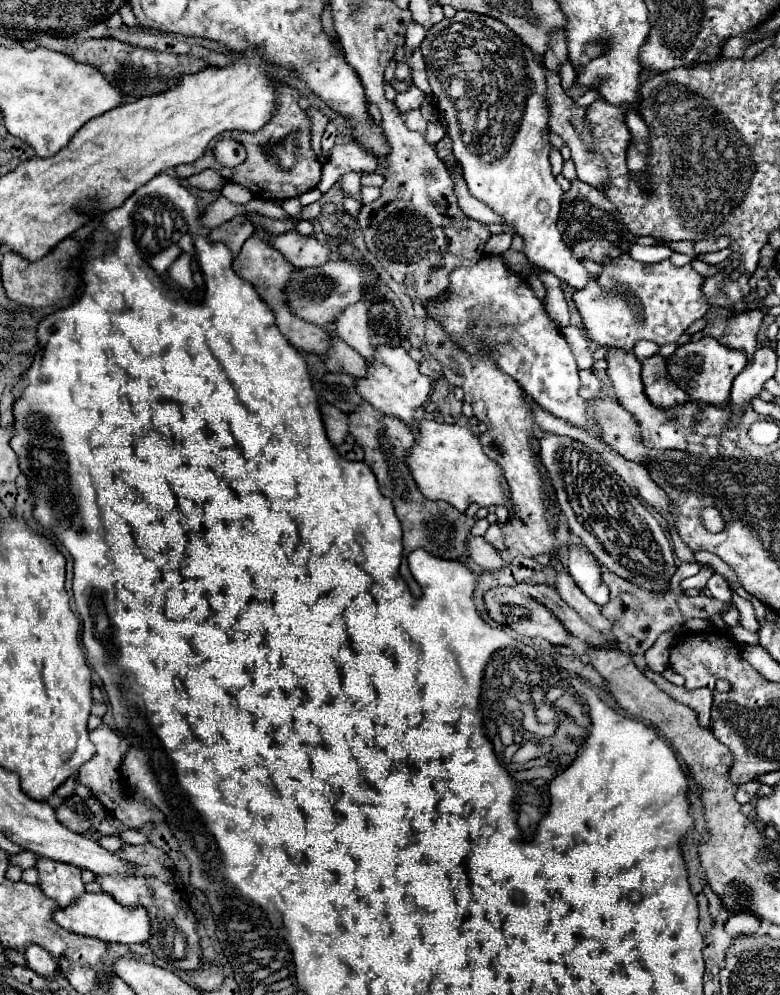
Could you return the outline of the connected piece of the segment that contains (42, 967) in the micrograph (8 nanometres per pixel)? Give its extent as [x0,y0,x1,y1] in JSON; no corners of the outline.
[24,944,58,978]

